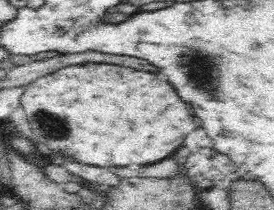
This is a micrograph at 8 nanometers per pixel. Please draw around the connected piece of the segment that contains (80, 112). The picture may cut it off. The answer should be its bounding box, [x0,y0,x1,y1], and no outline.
[20,63,195,167]

